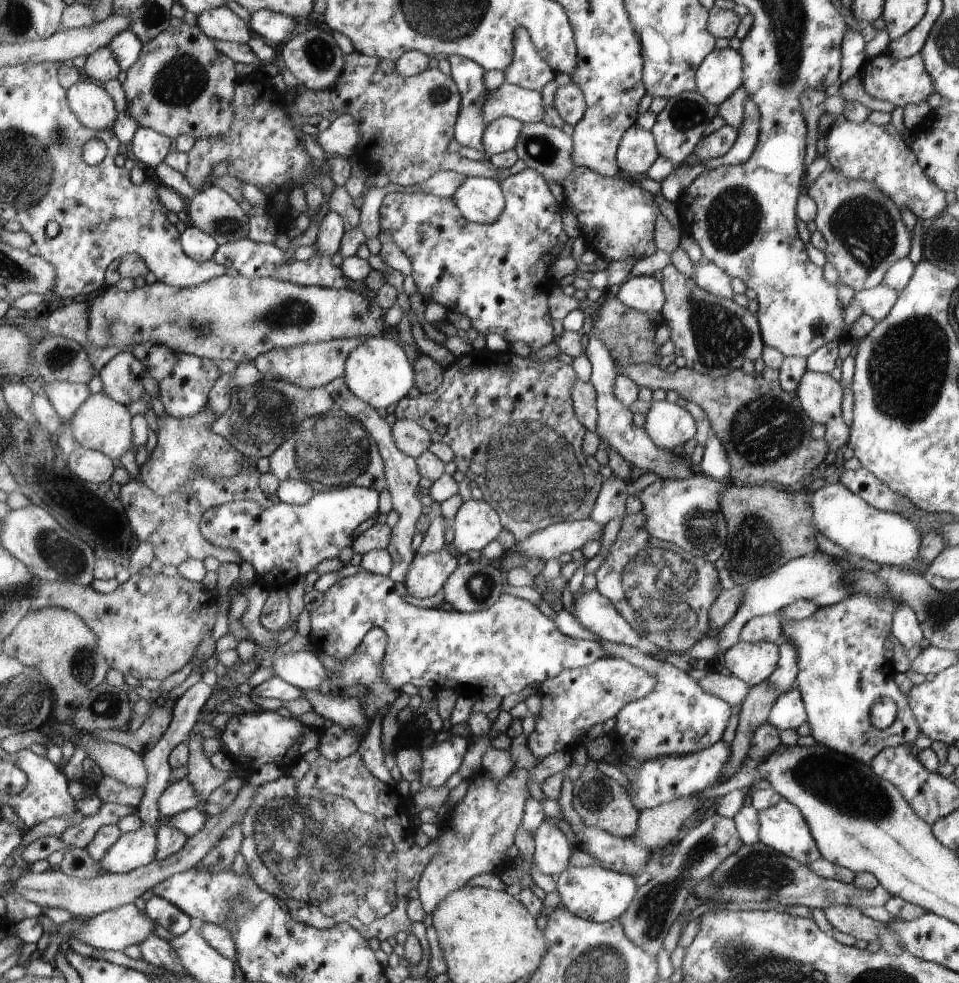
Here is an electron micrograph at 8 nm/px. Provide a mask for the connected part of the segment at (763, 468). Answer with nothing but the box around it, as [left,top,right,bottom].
[616,363,828,486]

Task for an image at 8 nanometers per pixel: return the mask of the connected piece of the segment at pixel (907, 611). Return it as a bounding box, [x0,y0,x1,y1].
[891,605,924,650]

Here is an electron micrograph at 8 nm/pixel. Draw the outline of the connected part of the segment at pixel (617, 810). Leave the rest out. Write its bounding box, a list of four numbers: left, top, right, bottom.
[573,756,640,838]

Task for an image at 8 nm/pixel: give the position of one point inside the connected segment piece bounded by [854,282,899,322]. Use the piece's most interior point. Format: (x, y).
(876, 302)

